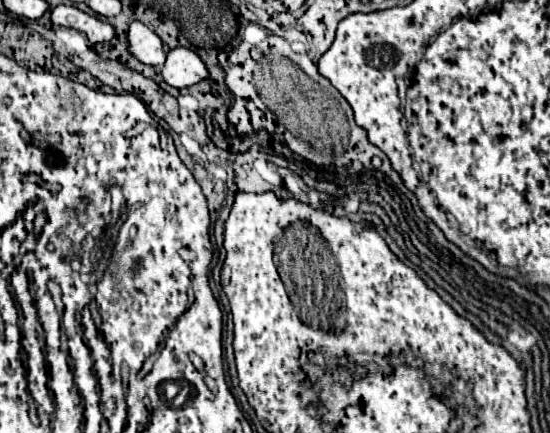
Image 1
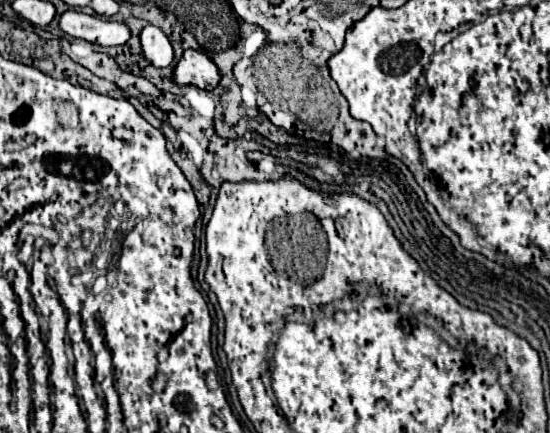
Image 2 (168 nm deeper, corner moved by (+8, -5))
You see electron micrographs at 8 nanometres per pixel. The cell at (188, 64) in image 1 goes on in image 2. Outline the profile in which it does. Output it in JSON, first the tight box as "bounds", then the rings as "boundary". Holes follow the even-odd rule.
{"bounds":[173,49,221,89],"boundary":[[[187,49],[173,71],[173,81],[177,85],[195,85],[199,89],[215,89],[221,81],[221,73],[207,53]]]}

